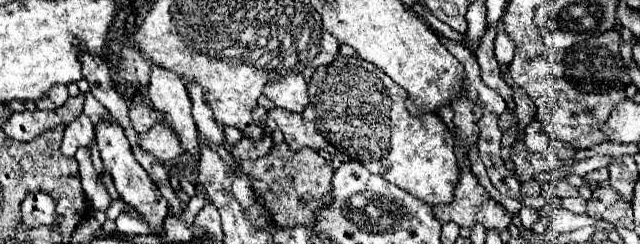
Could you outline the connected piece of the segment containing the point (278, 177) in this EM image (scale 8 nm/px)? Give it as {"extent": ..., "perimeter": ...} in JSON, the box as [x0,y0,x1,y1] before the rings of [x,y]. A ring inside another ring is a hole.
{"extent":[242,143,334,227],"perimeter":[[[278,143],[266,157],[242,161],[242,167],[246,175],[256,179],[256,191],[272,191],[272,195],[268,195],[268,211],[276,211],[276,223],[284,223],[284,227],[298,227],[300,223],[308,227],[312,223],[312,211],[316,211],[316,207],[328,207],[332,201],[334,165],[314,149],[290,151],[286,143]]]}

